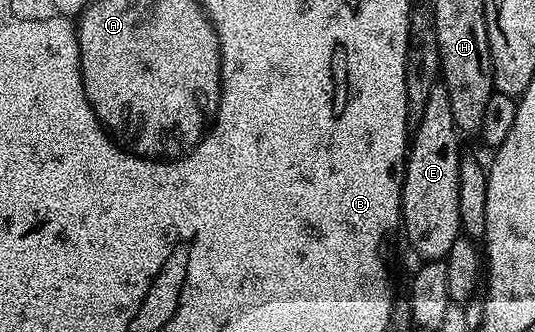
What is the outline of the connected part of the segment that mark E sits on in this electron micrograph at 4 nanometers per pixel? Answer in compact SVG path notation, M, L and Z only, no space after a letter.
M436 87L432 90L432 94L428 97L428 106L424 106L424 118L420 118L420 126L413 129L412 139L408 144L408 155L406 158L406 177L402 179L402 222L401 227L406 228L406 236L410 239L410 244L416 251L422 255L423 261L441 260L445 261L448 250L452 250L452 242L456 242L460 238L462 232L462 223L460 222L460 194L458 193L458 161L460 159L460 151L458 152L458 139L460 133L458 127L454 124L452 118L452 102L448 98L448 90L444 87Z

